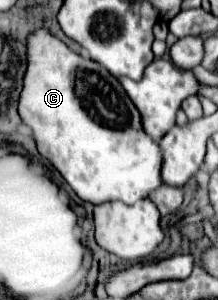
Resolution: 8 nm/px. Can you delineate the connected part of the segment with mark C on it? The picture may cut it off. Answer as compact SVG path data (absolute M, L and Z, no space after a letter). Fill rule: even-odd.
M38 31L34 37L30 37L28 57L30 65L20 95L18 113L22 121L32 127L40 155L60 171L60 175L82 201L92 205L102 205L108 201L134 205L142 199L148 199L154 189L162 187L162 151L158 143L154 143L144 131L136 105L130 101L114 75L110 75L92 59L70 51L60 39L46 31Z

